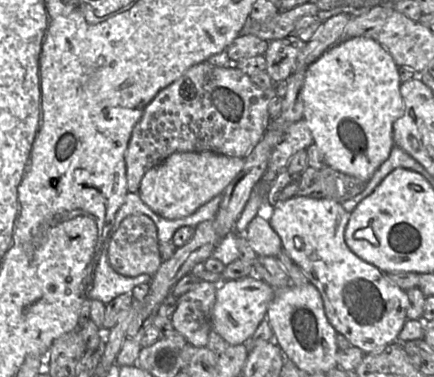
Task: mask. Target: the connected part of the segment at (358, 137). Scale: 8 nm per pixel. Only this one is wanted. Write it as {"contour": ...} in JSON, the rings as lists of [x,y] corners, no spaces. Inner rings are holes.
{"contour":[[[372,38],[338,42],[305,72],[303,119],[329,167],[368,182],[394,146],[393,125],[404,113],[398,65]]]}

